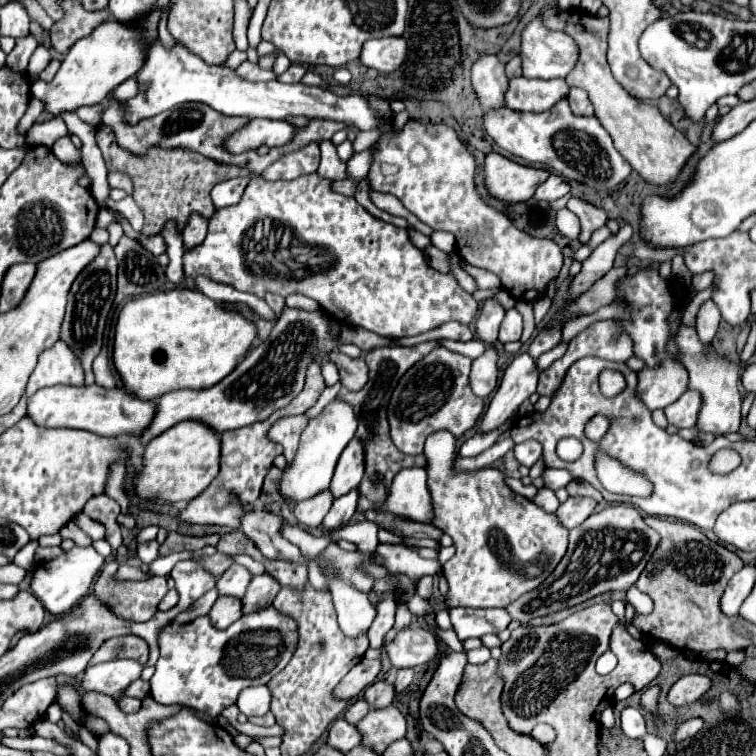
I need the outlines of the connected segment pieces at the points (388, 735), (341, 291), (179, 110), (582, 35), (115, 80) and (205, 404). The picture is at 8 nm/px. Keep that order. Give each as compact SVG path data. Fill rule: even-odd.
M390 705L384 709L370 709L368 715L356 725L362 735L364 747L370 747L374 753L382 753L390 743L406 735L406 719L398 707Z
M318 173L292 181L252 177L238 205L218 209L210 217L204 243L184 253L184 271L188 279L204 275L216 283L258 295L260 299L266 293L282 297L302 293L314 299L334 321L358 325L384 337L420 335L446 321L468 325L478 313L478 301L458 285L454 275L434 271L426 255L410 241L408 231L404 233L404 229L368 215L356 199L332 191L332 179L324 179Z
M112 101L112 105L102 115L102 123L114 131L116 143L134 155L146 155L150 147L158 145L164 149L188 149L188 151L200 153L200 155L204 155L216 163L222 163L222 165L246 167L254 175L260 175L270 165L270 159L258 157L256 151L248 151L244 155L228 155L224 151L224 147L220 147L220 143L224 141L224 135L230 135L232 131L240 129L248 119L224 117L224 115L216 115L216 111L212 111L200 103L184 103L180 107L174 107L172 111L164 111L164 115L144 119L136 127L124 127L124 123L120 123L120 109L118 107L120 107L120 103Z
M560 5L546 7L542 11L544 23L550 29L560 29L568 33L576 45L578 45L578 61L574 69L566 75L566 83L570 87L580 87L590 95L590 101L594 105L596 119L604 125L604 129L614 139L616 149L624 155L624 159L632 165L634 171L638 171L648 183L654 185L666 185L676 179L688 157L696 151L696 147L676 129L672 123L668 123L658 107L632 99L620 83L612 77L610 65L606 61L606 47L608 47L608 17L592 17L580 7L574 9L562 9Z
M154 9L134 25L122 25L110 19L110 23L96 27L88 37L74 43L52 81L38 79L32 85L32 95L44 103L44 111L52 117L74 113L80 107L100 105L114 91L114 87L140 71L144 61L144 47L148 47L148 43L152 43L158 35L158 19L160 11Z
M286 307L268 341L252 349L244 361L238 363L238 367L216 387L210 387L208 391L172 391L168 395L162 395L156 401L152 423L140 433L138 439L142 445L146 445L150 439L178 425L180 421L200 421L212 431L222 433L266 419L302 391L308 363L312 359L320 359L332 349L338 349L338 345L342 345L342 339L332 341L328 335L328 317L324 311L308 313Z

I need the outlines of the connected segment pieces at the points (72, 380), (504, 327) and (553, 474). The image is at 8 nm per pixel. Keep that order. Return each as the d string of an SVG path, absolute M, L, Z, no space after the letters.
M58 339L52 347L44 349L38 357L36 369L32 371L26 387L26 395L50 385L84 385L84 369L78 355L70 345Z
M508 309L506 317L500 325L500 333L498 333L498 341L500 343L508 343L508 341L518 341L522 335L522 315L516 309Z
M546 469L542 477L546 481L546 487L552 491L566 487L572 481L572 475L568 475L568 471L564 471L564 469Z

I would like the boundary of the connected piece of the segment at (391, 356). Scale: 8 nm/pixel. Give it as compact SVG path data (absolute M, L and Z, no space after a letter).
M430 341L430 343L420 343L420 345L414 345L414 347L382 347L382 349L374 349L370 353L366 353L366 363L368 363L368 383L352 393L342 393L338 395L336 399L338 401L344 401L348 405L352 405L356 417L358 417L358 429L356 429L356 439L362 443L364 447L364 479L362 483L358 485L358 491L360 491L360 499L358 499L358 507L356 507L356 513L364 513L368 509L376 509L384 503L386 495L388 495L388 487L394 479L394 475L400 471L400 469L406 469L406 467L424 467L428 465L426 463L404 463L408 461L404 453L400 453L392 439L390 439L390 425L388 425L388 403L390 403L390 397L392 397L392 391L394 387L398 385L400 377L416 363L420 361L422 357L426 357L434 347L438 347L440 341Z

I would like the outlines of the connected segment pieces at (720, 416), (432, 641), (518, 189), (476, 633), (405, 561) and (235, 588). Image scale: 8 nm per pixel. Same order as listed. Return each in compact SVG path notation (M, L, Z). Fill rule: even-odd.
M680 327L678 335L676 335L676 345L680 347L680 361L688 367L690 373L690 389L696 389L700 393L704 393L704 407L700 411L700 419L698 419L698 429L704 433L732 433L738 431L740 427L740 405L742 405L742 395L736 387L738 381L738 371L740 367L736 363L730 363L728 359L716 355L710 347L706 349L698 335L696 329L692 327Z
M406 627L396 633L396 637L386 643L386 653L394 667L416 667L432 661L438 653L436 635L430 629Z
M488 153L484 163L484 187L486 191L506 203L524 203L528 201L536 187L548 179L548 171L518 165L498 153Z
M452 607L450 621L460 641L468 637L482 637L486 633L500 633L510 623L508 613L504 609L472 609L472 607Z
M380 543L376 551L384 557L384 565L392 573L406 573L412 581L418 581L424 575L432 575L440 569L438 563L432 563L428 559L422 559L414 549L408 549L404 545L390 545Z
M234 563L228 571L224 571L218 577L218 583L216 583L218 595L222 595L222 597L228 595L228 597L240 599L246 593L246 587L248 587L250 579L252 579L252 575L248 573L248 569Z

